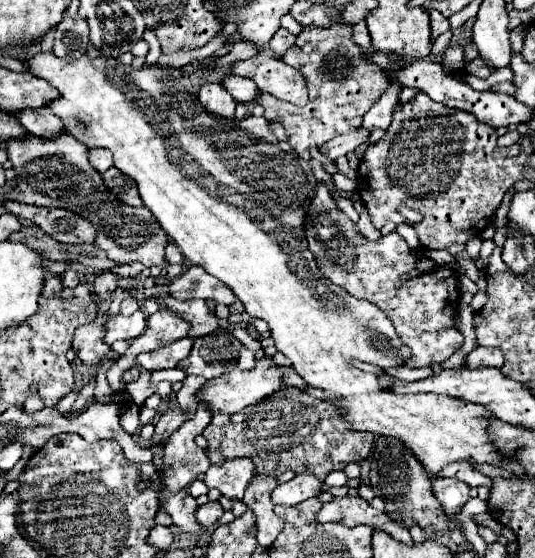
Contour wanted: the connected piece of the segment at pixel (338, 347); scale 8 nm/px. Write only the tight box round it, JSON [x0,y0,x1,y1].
[21,42,499,478]

